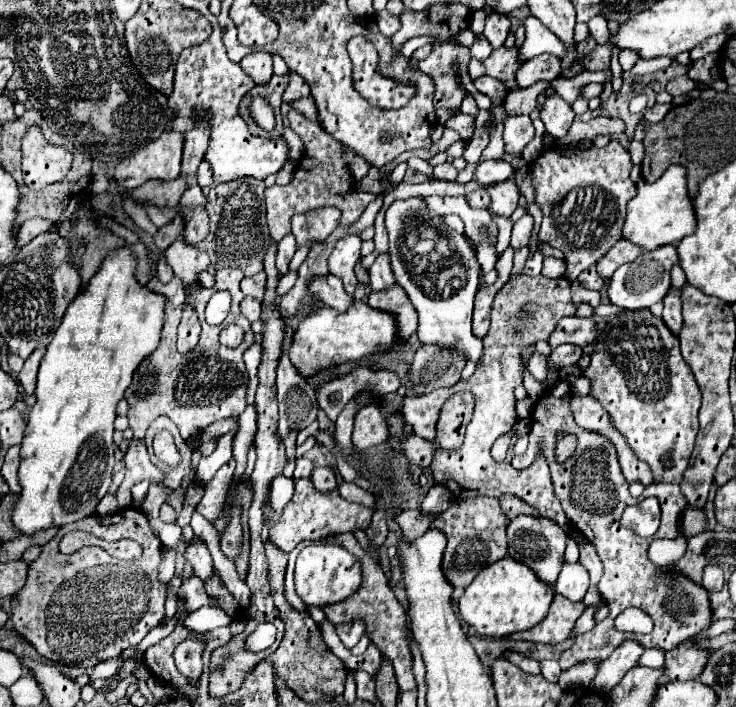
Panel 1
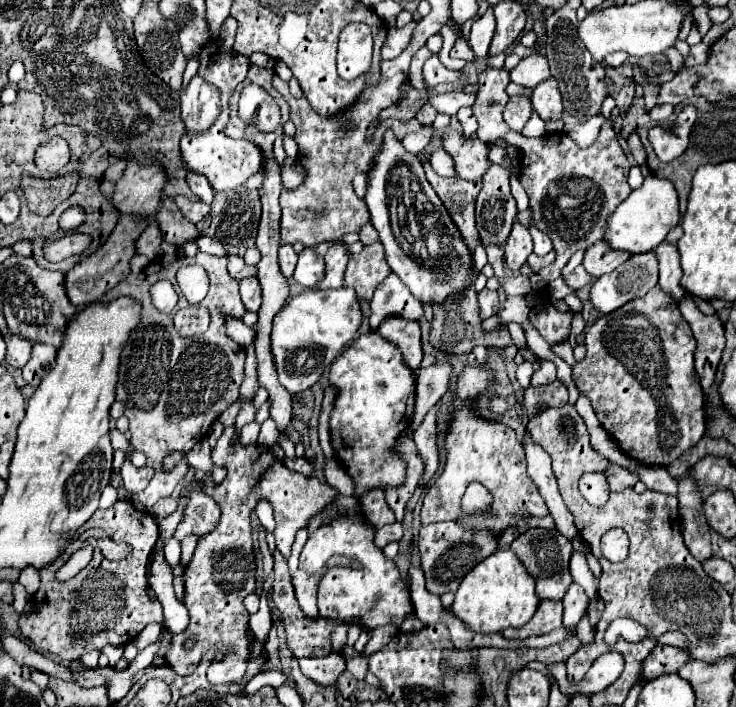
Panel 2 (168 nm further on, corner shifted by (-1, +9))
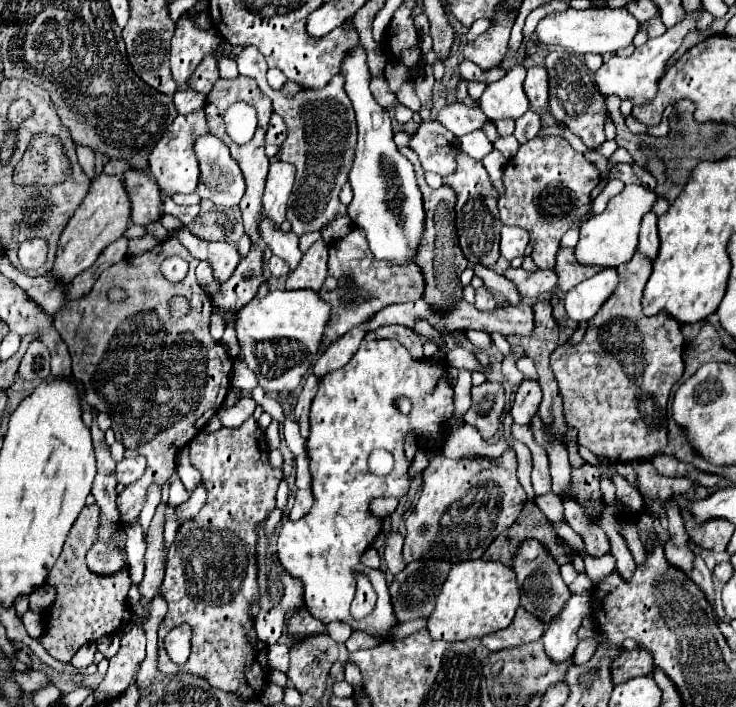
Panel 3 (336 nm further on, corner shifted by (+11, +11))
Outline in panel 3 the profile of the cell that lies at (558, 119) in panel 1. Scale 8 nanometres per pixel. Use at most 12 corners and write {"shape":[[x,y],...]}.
{"shape":[[542,65],[526,71],[524,91],[532,109],[548,107],[548,75]]}

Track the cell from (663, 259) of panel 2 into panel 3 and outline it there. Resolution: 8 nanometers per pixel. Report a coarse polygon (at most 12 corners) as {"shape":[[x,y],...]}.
{"shape":[[644,215],[638,251],[650,261],[660,251],[658,217]]}

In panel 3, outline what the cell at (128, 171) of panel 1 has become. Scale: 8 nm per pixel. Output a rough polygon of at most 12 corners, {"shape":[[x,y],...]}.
{"shape":[[98,175],[50,273],[68,283],[124,235],[124,179]]}

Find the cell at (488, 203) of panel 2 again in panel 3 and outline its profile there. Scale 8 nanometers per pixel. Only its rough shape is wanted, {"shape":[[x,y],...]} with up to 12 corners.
{"shape":[[458,155],[456,229],[466,259],[500,257],[498,191],[482,161]]}

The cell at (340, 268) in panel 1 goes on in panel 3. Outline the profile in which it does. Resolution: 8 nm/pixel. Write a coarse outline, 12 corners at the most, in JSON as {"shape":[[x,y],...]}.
{"shape":[[320,239],[288,275],[286,289],[318,291],[328,275]]}

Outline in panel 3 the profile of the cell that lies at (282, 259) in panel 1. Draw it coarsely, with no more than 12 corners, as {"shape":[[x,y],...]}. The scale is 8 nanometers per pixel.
{"shape":[[272,255],[268,269],[280,277],[290,273],[286,261]]}

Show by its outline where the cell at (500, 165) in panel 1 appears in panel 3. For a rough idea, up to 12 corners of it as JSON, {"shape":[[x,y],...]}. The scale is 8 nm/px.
{"shape":[[424,121],[410,147],[426,171],[456,171],[460,141],[438,121]]}

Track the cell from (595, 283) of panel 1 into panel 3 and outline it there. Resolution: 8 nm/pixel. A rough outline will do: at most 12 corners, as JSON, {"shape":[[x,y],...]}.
{"shape":[[508,267],[522,297],[540,299],[556,287],[556,271]]}

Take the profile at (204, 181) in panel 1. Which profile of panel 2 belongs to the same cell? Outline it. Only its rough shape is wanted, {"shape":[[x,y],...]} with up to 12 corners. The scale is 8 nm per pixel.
{"shape":[[186,175],[194,197],[206,205],[212,203],[214,191],[204,177]]}

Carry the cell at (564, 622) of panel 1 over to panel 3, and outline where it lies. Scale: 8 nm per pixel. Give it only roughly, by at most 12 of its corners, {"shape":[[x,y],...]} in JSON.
{"shape":[[518,607],[512,625],[482,637],[488,651],[532,643],[544,633],[542,619]]}

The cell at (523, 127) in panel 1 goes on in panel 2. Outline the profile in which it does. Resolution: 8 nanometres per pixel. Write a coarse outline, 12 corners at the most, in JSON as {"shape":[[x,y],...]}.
{"shape":[[514,95],[504,107],[510,129],[522,131],[534,107],[530,95]]}

